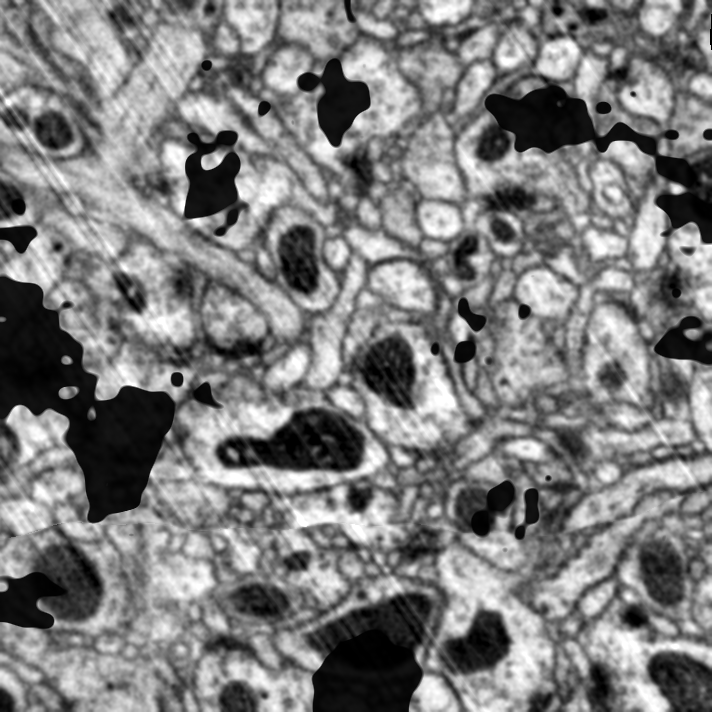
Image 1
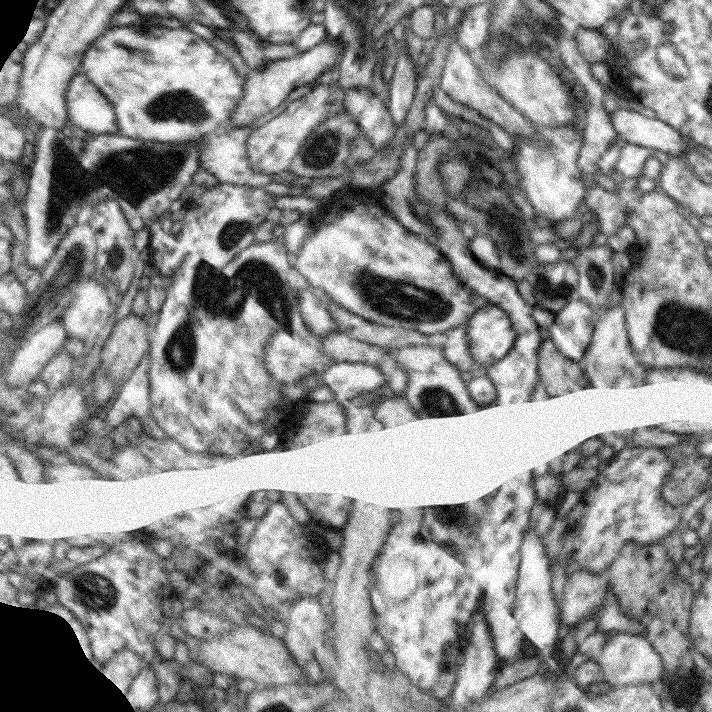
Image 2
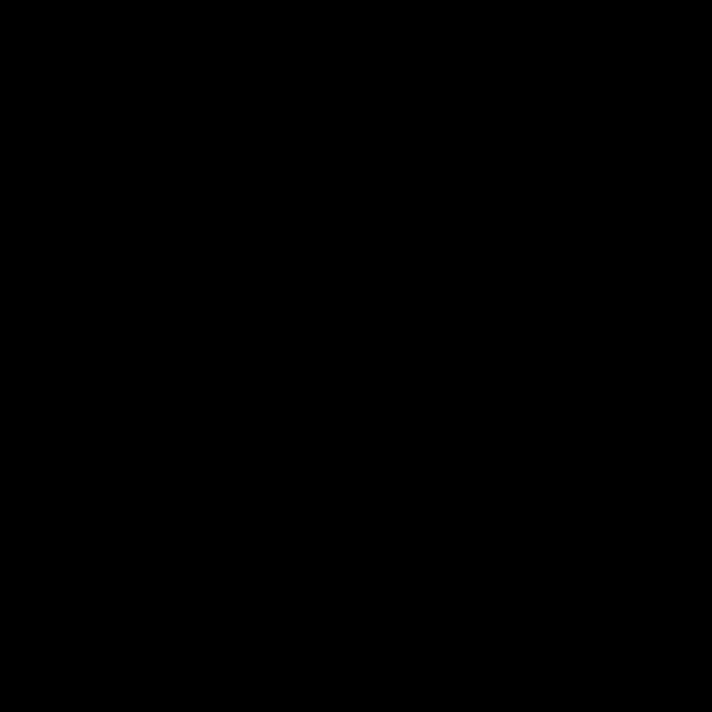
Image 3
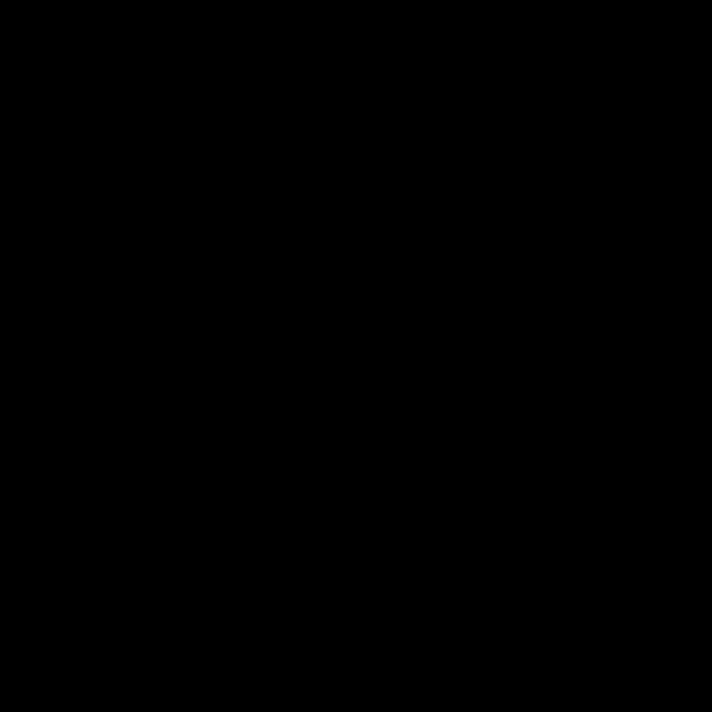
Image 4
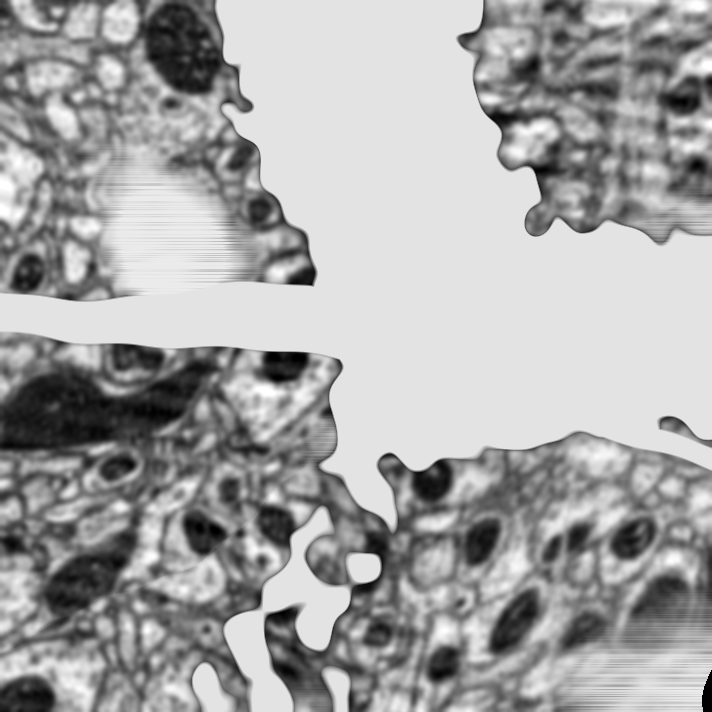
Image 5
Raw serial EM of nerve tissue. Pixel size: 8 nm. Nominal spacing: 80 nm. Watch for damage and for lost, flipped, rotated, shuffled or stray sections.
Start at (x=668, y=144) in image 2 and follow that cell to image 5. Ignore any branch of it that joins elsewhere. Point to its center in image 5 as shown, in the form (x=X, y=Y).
(x=74, y=259)

